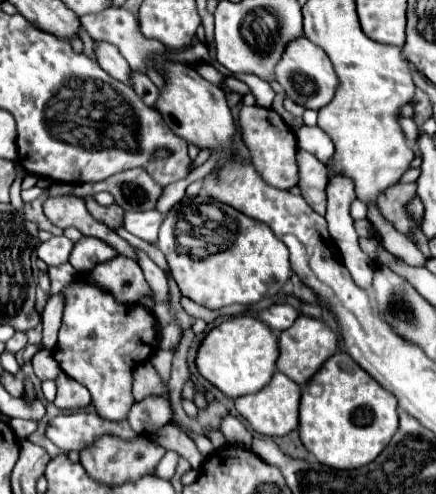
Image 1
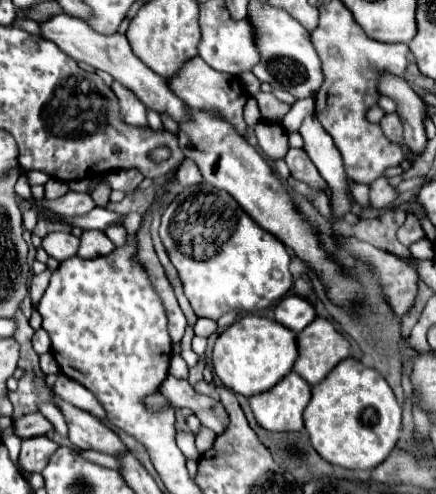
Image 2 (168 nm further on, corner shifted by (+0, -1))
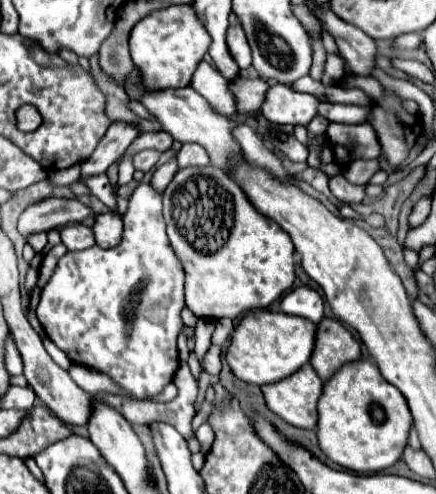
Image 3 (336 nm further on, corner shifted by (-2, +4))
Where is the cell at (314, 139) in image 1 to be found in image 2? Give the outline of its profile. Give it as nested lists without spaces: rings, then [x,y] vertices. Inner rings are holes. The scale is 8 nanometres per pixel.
[[[314,114],[306,116],[300,126],[300,136],[304,138],[304,150],[308,152],[310,160],[318,168],[320,176],[326,180],[330,190],[334,192],[332,198],[332,210],[338,218],[342,218],[350,210],[350,194],[346,184],[346,172],[342,166],[342,156],[338,154],[338,148],[334,146],[330,134],[322,130],[322,124]]]

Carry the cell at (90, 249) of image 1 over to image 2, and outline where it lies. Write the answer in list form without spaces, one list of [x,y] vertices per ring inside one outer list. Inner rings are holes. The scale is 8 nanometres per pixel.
[[[86,230],[80,238],[80,258],[96,258],[96,256],[106,256],[114,250],[112,240],[102,232],[102,230]]]

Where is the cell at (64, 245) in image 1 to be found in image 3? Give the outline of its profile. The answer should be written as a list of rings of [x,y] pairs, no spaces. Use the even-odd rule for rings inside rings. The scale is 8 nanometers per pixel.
[[[80,223],[66,225],[60,229],[60,239],[68,247],[68,251],[82,251],[94,245],[94,235],[90,227],[84,227]]]

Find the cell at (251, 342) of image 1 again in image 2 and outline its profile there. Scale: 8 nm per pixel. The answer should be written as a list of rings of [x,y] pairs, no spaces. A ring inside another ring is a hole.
[[[246,314],[226,328],[214,344],[214,372],[226,388],[242,396],[254,396],[276,386],[294,366],[298,358],[296,332],[278,324],[272,318]]]

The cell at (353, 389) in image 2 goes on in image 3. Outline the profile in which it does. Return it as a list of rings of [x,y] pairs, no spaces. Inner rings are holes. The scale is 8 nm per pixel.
[[[368,359],[342,365],[322,389],[318,399],[318,443],[322,453],[354,473],[378,473],[394,465],[408,441],[412,415],[404,395],[388,383]]]

